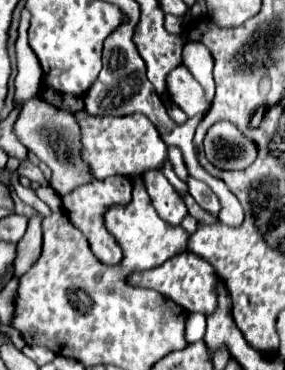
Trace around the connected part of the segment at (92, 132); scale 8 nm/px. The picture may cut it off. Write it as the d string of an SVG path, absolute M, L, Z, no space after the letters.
M80 109L74 113L82 131L82 161L88 163L94 179L106 179L110 175L138 177L146 169L160 169L168 161L168 147L158 135L156 127L144 115L126 117L94 117Z

